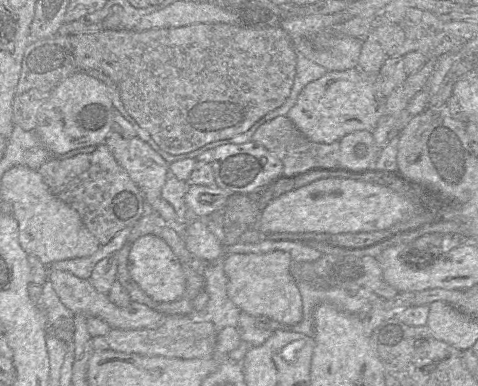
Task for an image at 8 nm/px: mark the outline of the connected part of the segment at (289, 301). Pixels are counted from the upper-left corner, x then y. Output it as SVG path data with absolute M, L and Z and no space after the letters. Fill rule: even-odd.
M284 251L265 254L230 254L224 259L224 272L227 278L227 294L233 304L253 317L266 317L285 325L295 325L303 318L303 304L297 282L291 274L292 258Z

